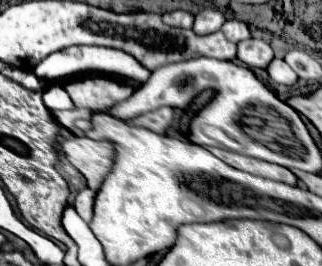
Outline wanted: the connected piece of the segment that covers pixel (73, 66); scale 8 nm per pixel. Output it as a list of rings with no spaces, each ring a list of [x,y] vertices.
[[[69,46],[65,50],[49,54],[45,60],[41,60],[35,68],[33,74],[41,80],[67,80],[73,76],[83,76],[83,74],[103,74],[103,76],[113,76],[113,78],[123,78],[135,84],[143,84],[151,72],[145,70],[133,56],[113,50],[113,48],[103,48],[103,46]]]

